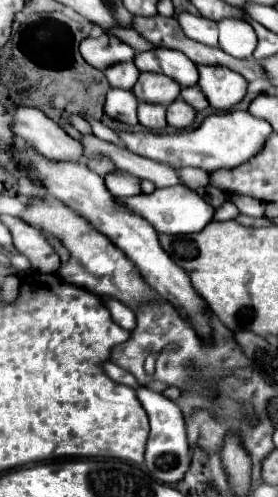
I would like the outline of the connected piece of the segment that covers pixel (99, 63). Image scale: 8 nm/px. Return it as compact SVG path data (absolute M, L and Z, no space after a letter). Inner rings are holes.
M100 35L96 39L92 39L92 37L84 39L80 43L80 53L88 65L92 65L94 69L100 69L100 71L104 71L116 63L132 61L136 57L136 51L114 35Z

